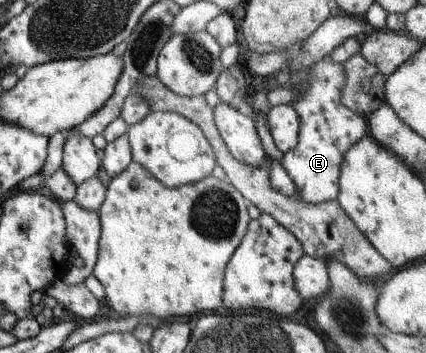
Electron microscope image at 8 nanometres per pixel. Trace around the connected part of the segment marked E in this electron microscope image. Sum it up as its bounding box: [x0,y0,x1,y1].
[279,53,367,204]

